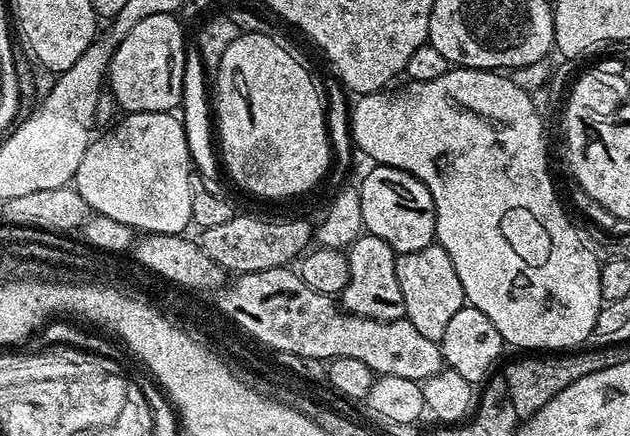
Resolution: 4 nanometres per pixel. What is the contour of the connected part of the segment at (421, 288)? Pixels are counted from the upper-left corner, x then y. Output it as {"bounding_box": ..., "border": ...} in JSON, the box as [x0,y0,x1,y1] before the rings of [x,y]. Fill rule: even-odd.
{"bounding_box":[395,244,465,342],"border":[[[438,244],[421,248],[421,252],[405,252],[395,259],[397,284],[401,284],[401,296],[405,299],[405,319],[417,328],[421,335],[433,342],[440,342],[445,336],[449,320],[465,305],[461,276],[449,260],[449,252]]]}

